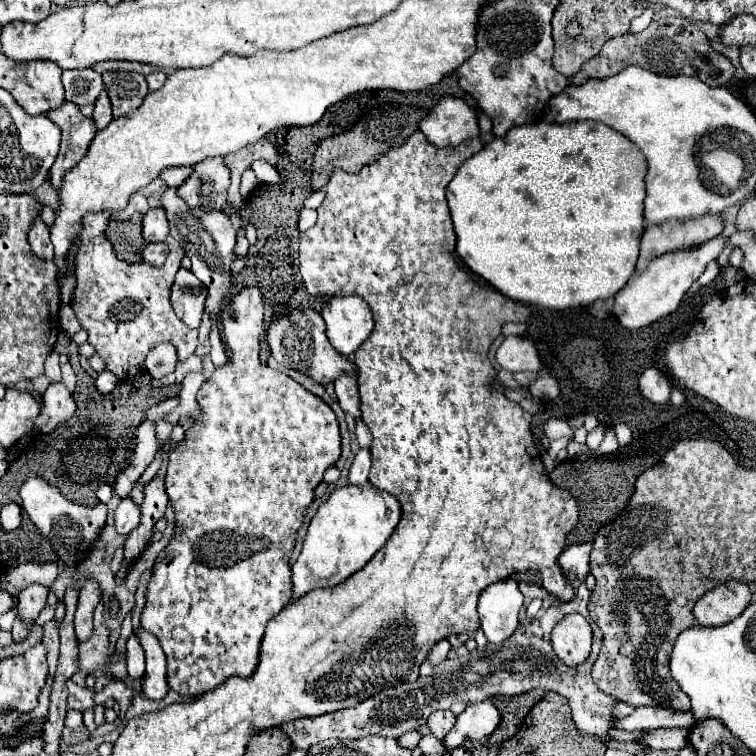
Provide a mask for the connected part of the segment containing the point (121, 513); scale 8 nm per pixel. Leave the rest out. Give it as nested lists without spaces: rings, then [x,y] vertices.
[[[131,498],[121,500],[121,504],[115,510],[117,534],[129,534],[131,530],[135,530],[139,526],[139,520],[141,520],[141,508]]]

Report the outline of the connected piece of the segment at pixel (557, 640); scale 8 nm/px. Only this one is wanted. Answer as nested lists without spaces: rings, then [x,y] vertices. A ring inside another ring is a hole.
[[[567,614],[555,624],[551,642],[557,658],[565,666],[575,668],[591,654],[591,626],[581,614]]]

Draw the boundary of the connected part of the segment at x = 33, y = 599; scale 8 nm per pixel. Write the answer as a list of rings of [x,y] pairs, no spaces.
[[[31,584],[25,590],[21,590],[19,592],[19,616],[27,622],[33,622],[45,606],[47,592],[49,592],[49,588],[45,588],[41,584]]]

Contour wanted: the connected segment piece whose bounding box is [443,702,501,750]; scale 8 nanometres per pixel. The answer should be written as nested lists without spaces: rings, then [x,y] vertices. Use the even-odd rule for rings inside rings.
[[[477,702],[469,704],[459,716],[455,728],[447,734],[445,748],[457,748],[465,742],[475,742],[491,736],[491,732],[499,726],[501,714],[491,702]]]

